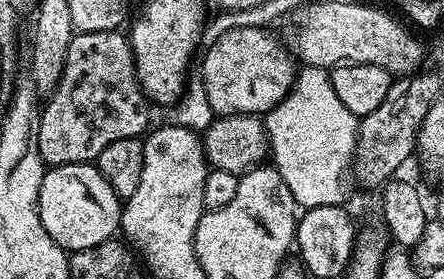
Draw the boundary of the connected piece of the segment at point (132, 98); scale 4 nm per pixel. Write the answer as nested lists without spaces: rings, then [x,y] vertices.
[[[107,30],[73,37],[58,84],[40,112],[38,152],[45,167],[95,163],[106,144],[140,138],[149,129],[150,103],[136,75],[132,43],[122,35],[120,30]]]

